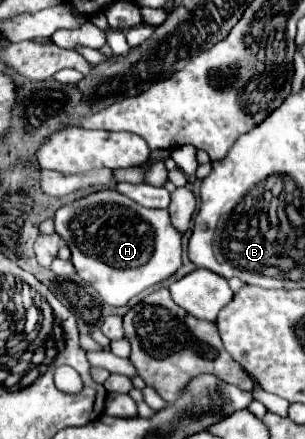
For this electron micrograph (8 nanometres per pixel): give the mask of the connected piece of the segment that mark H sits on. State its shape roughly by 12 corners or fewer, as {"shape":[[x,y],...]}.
{"shape":[[117,190],[59,208],[55,232],[109,306],[181,268],[167,210]]}

